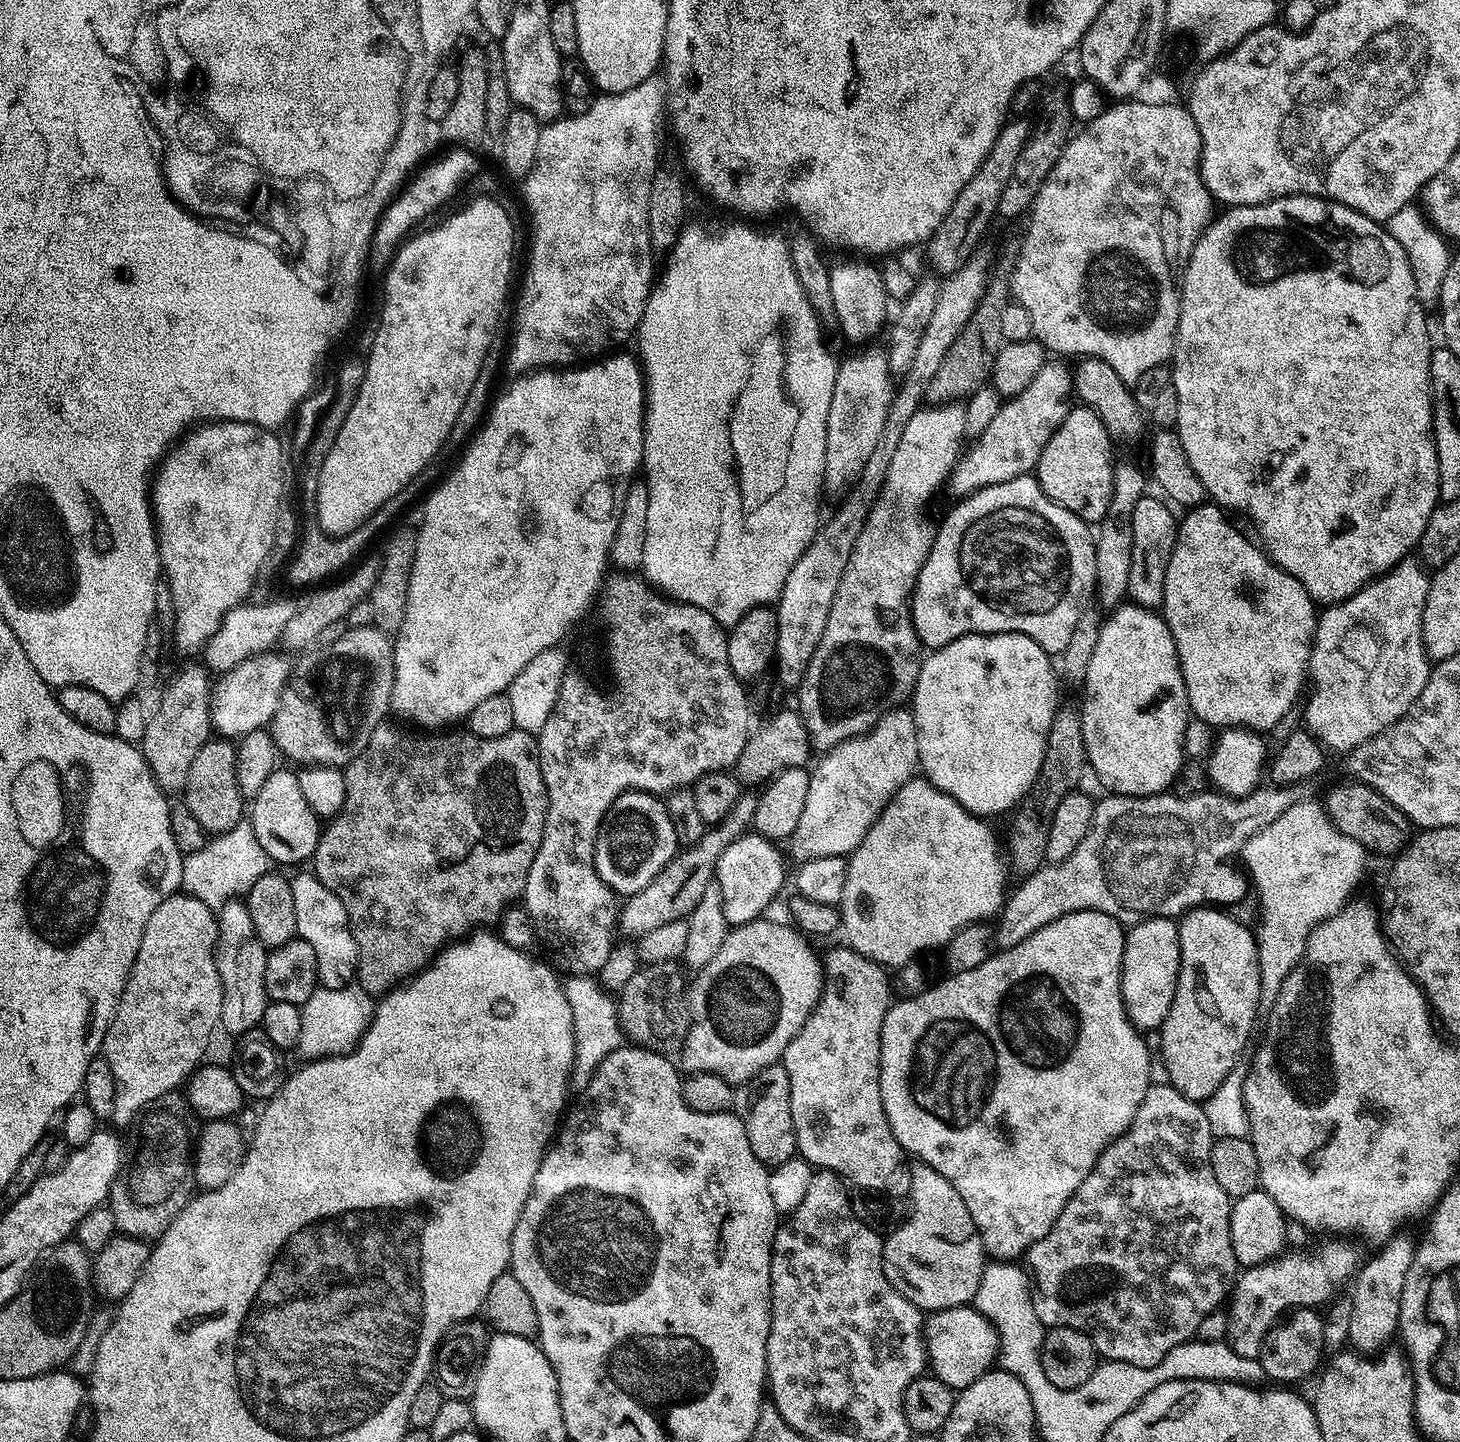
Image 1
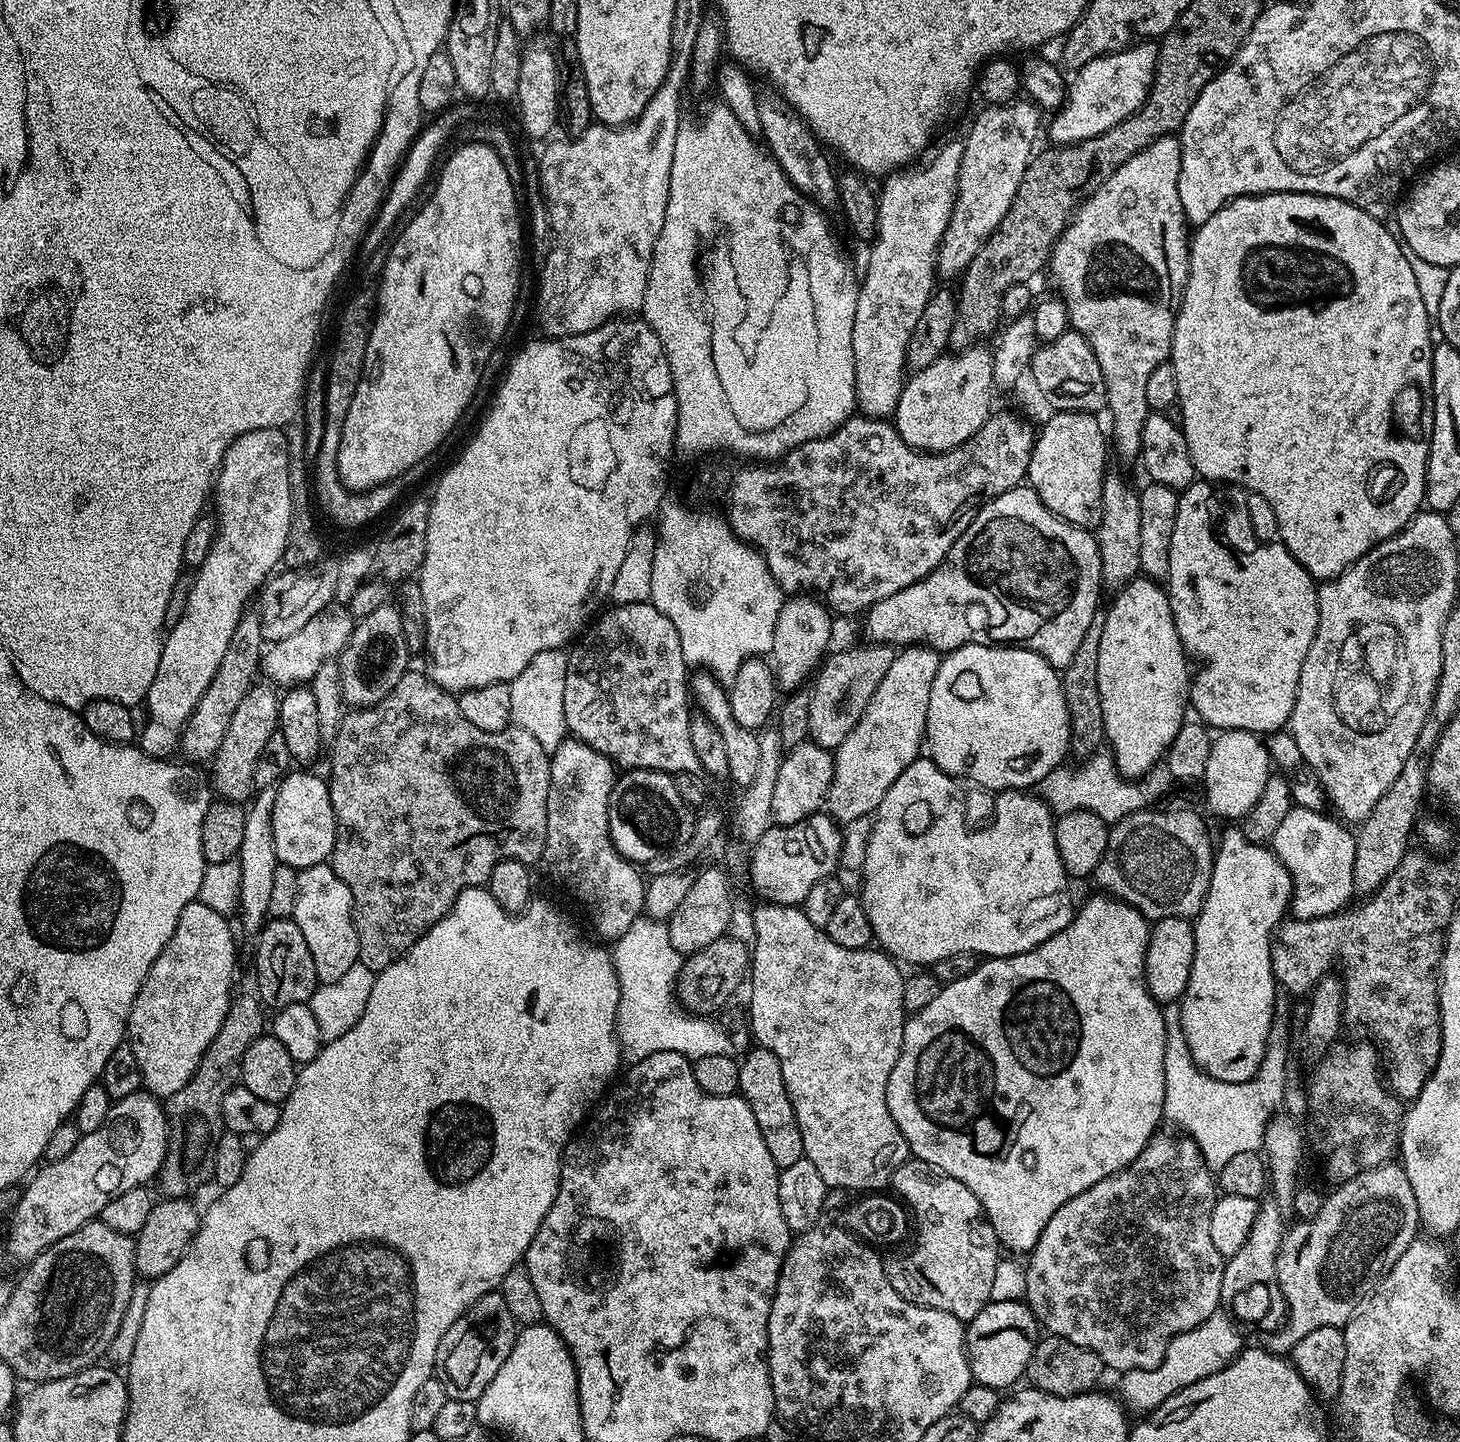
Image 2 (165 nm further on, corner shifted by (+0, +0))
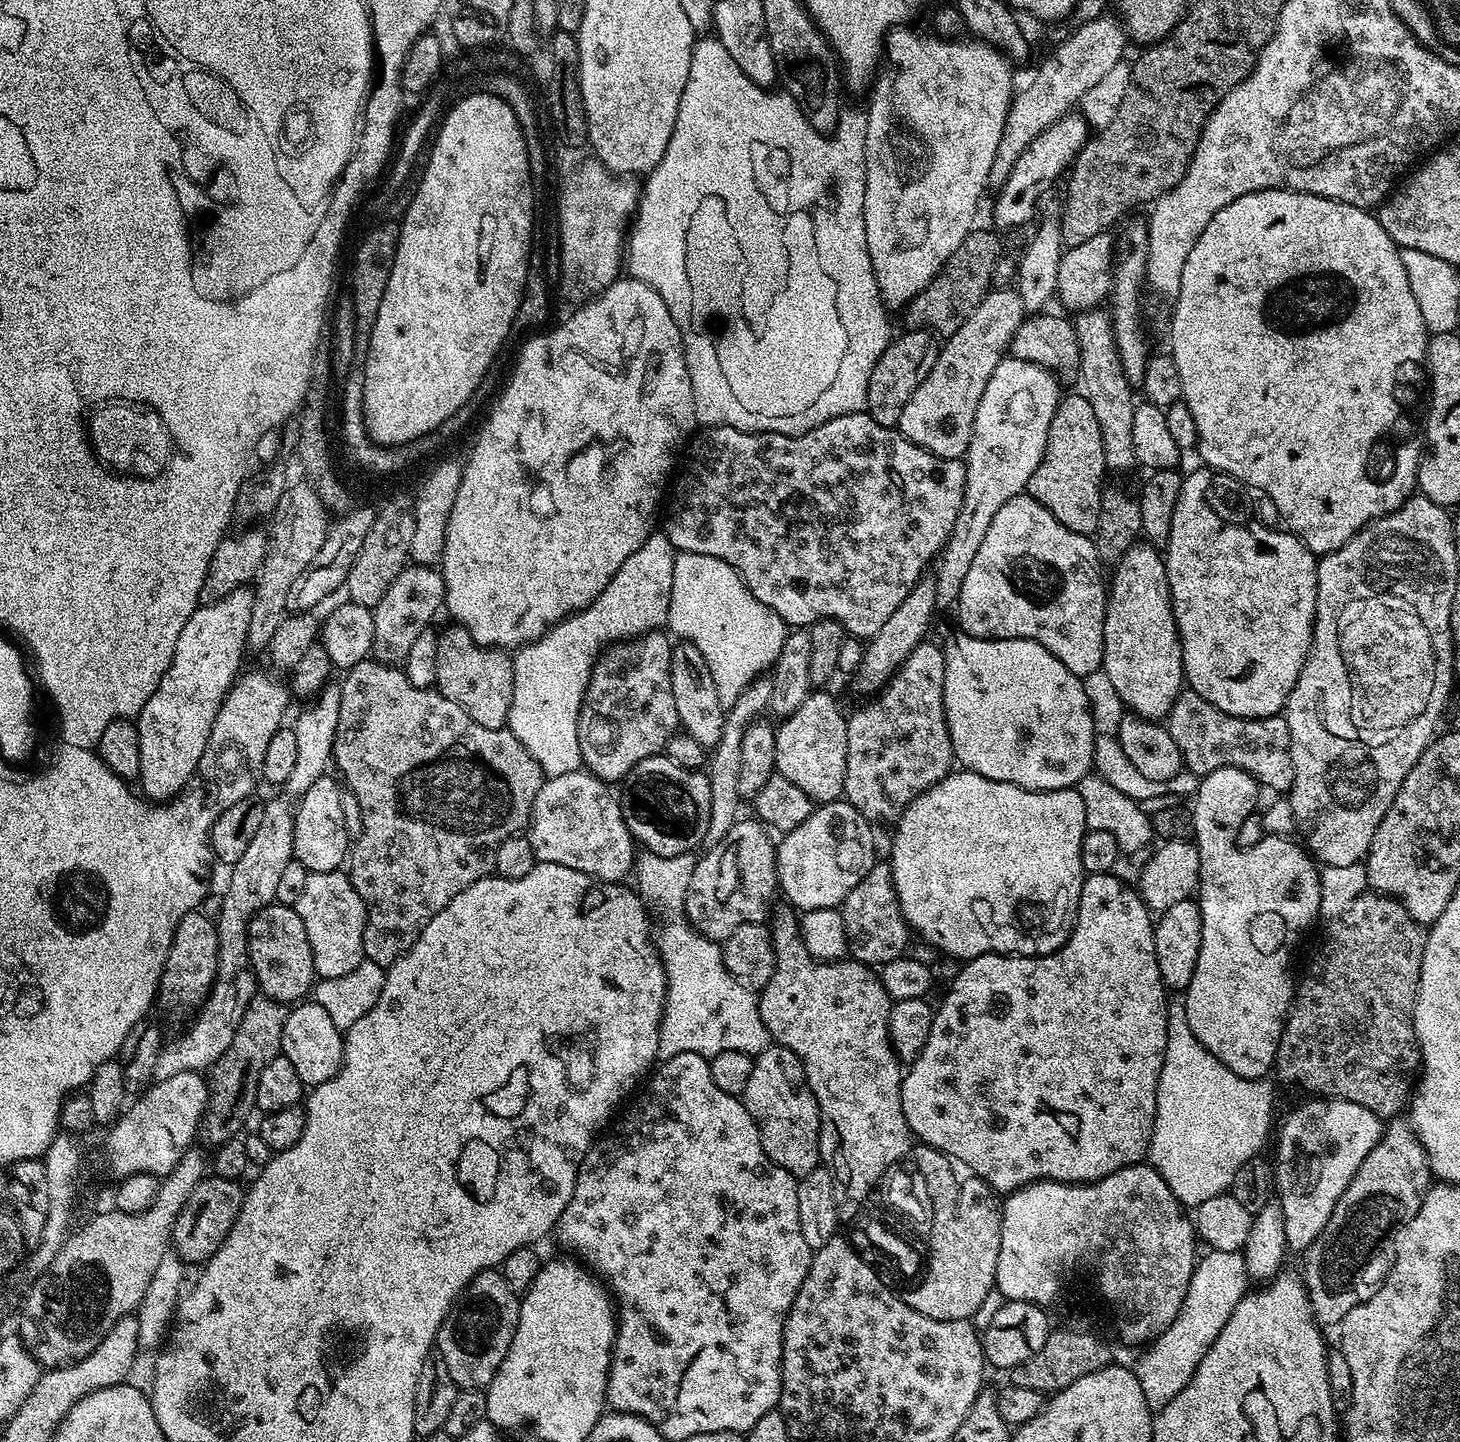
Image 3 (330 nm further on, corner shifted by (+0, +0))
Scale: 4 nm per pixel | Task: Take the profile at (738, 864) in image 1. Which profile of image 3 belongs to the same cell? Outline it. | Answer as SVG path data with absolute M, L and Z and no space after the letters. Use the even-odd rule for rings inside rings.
M841 798L813 807L802 826L783 833L776 844L776 881L782 896L793 904L791 907L804 912L839 908L846 894L878 863L872 828L853 804Z

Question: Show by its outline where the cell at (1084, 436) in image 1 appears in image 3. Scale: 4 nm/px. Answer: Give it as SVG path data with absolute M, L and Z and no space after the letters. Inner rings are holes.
M1083 394L1065 395L1050 422L1044 457L1030 478L1027 495L1050 510L1050 514L1054 514L1062 526L1091 537L1098 526L1100 495L1106 484L1104 476L1106 469L1102 458L1102 434L1098 431L1094 409Z

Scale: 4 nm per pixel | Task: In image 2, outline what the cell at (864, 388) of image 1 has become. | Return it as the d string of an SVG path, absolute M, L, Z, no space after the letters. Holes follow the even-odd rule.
M959 139L944 144L936 153L931 153L932 161L917 163L901 168L889 175L878 188L877 232L870 243L868 265L859 281L858 306L854 310L854 378L856 379L856 406L868 418L888 418L895 413L898 398L904 389L906 379L906 346L910 346L910 334L926 302L932 296L937 283L936 251L940 249L942 234L950 222L952 207L956 201L958 170L962 162L963 143Z

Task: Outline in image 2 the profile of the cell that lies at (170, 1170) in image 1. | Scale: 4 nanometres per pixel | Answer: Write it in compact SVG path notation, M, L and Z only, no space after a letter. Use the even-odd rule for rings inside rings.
M255 995L238 996L229 1003L222 1030L218 1030L214 1042L210 1042L190 1082L186 1082L178 1094L163 1101L164 1116L168 1119L168 1145L158 1173L158 1185L165 1197L191 1197L191 1192L198 1191L204 1183L212 1180L216 1144L225 1131L220 1119L220 1103L231 1088L237 1087L246 1048L250 1042L265 1035L266 1016L264 1020L265 1009L261 1001Z

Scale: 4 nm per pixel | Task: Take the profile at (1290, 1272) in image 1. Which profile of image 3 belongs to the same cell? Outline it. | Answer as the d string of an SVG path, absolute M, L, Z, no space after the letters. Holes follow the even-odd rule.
M1400 1118L1393 1119L1385 1127L1382 1138L1376 1143L1374 1150L1370 1150L1370 1154L1366 1154L1366 1162L1362 1162L1362 1166L1358 1166L1358 1174L1354 1174L1350 1186L1346 1186L1342 1198L1338 1198L1338 1202L1334 1206L1334 1214L1330 1214L1330 1222L1326 1222L1322 1234L1318 1234L1318 1238L1314 1238L1314 1242L1309 1248L1305 1248L1302 1253L1302 1259L1305 1260L1304 1268L1302 1267L1302 1279L1305 1288L1308 1290L1308 1299L1312 1302L1316 1322L1321 1326L1327 1326L1327 1324L1332 1324L1332 1326L1339 1325L1340 1320L1346 1318L1346 1314L1350 1314L1350 1310L1354 1310L1356 1304L1366 1302L1377 1292L1381 1282L1386 1279L1389 1270L1392 1269L1392 1259L1396 1257L1396 1246L1400 1231L1410 1222L1410 1218L1414 1218L1414 1214L1418 1214L1418 1210L1422 1206L1422 1198L1428 1193L1433 1174L1428 1166L1424 1147L1422 1142L1418 1142L1418 1138L1412 1132L1411 1123L1404 1121L1403 1124L1402 1121L1403 1119Z

